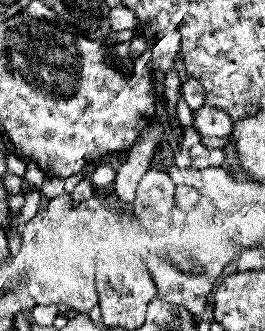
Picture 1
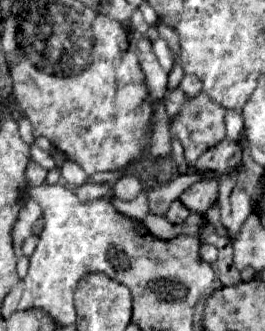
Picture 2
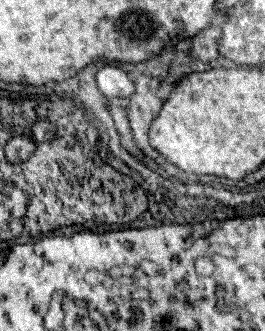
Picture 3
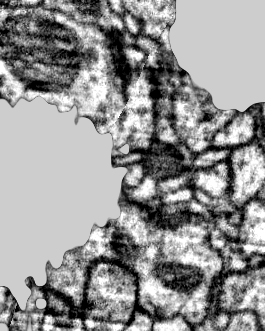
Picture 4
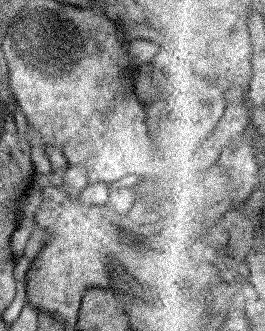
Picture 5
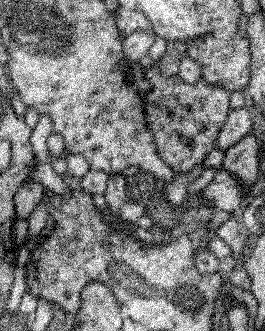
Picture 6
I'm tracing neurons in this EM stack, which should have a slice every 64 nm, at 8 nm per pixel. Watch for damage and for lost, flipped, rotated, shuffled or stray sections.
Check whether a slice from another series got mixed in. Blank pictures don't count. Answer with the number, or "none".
3

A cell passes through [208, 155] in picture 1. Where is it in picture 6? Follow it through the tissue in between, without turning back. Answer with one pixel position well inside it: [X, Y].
[240, 122]

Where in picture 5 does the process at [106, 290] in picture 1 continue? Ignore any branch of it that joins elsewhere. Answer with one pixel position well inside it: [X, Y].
[103, 328]

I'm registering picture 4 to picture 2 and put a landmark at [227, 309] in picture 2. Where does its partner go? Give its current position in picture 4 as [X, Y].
[236, 293]

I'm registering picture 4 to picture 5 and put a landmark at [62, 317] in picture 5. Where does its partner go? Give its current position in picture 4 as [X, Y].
[70, 292]

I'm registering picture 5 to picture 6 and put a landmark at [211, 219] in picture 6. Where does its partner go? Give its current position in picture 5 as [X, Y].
[206, 211]

